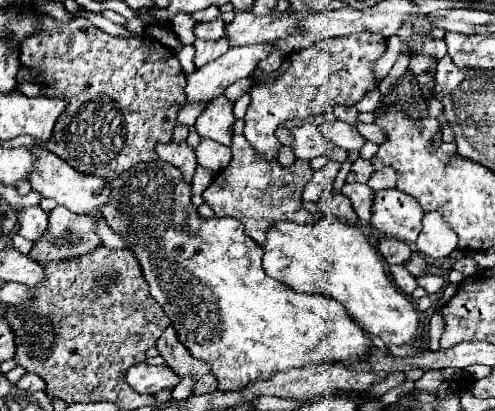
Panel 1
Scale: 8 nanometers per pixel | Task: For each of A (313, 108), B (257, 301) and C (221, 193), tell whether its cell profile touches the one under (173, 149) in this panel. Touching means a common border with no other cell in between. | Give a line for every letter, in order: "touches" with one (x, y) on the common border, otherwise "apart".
A: apart
B: touches (176, 168)
C: apart

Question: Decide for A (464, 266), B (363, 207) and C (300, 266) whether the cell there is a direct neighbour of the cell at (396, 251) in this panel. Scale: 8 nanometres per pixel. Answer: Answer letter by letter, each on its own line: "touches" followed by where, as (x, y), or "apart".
A: apart
B: apart
C: touches (381, 255)

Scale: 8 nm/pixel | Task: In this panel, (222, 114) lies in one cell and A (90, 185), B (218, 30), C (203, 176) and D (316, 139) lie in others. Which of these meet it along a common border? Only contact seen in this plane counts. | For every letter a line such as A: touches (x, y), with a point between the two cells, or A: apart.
A: apart
B: apart
C: apart
D: apart

